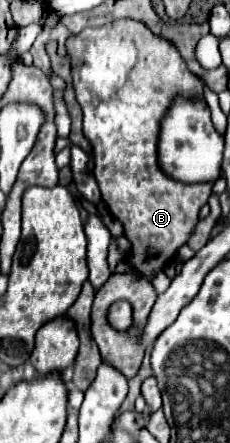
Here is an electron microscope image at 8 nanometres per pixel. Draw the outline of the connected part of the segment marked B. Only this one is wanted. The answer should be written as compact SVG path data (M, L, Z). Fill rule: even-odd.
M119 19L105 23L101 27L85 27L81 33L71 35L65 43L67 55L71 59L71 75L73 75L73 89L77 103L83 109L83 133L93 145L95 155L95 169L93 175L99 183L99 191L103 203L107 205L111 217L115 217L123 225L125 237L131 241L131 253L127 257L129 271L115 273L109 277L107 283L95 293L93 309L91 309L91 333L101 351L101 359L109 361L117 371L121 371L127 379L135 377L143 351L139 343L125 333L117 333L107 323L107 309L113 301L129 301L133 307L133 319L143 325L155 299L157 291L153 287L153 277L171 261L179 247L187 243L195 225L199 221L199 209L207 203L213 183L177 183L177 179L169 179L157 167L157 139L161 129L161 119L173 105L175 97L183 99L205 99L203 97L203 81L189 71L187 63L181 59L177 47L169 43L169 39L159 37L149 31L143 23L133 19Z

